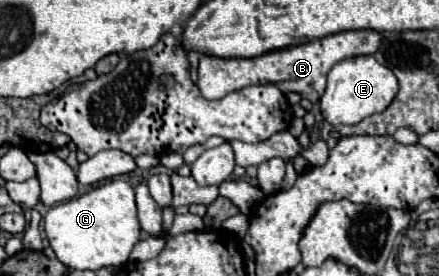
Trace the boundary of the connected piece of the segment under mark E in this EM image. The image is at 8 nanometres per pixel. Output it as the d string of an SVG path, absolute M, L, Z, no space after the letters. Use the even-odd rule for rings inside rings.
M359 55L345 59L337 63L327 77L327 89L321 97L321 115L333 127L355 125L369 115L385 111L391 105L393 97L397 95L397 89L399 85L393 71L377 63L373 55Z

